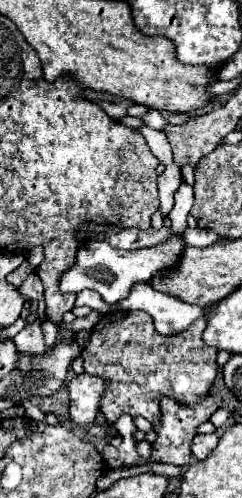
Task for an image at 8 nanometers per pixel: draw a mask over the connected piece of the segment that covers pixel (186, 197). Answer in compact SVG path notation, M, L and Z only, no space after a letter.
M182 183L174 195L176 205L170 211L170 221L172 221L172 235L164 241L158 243L156 247L148 247L148 249L138 249L138 251L122 251L122 249L114 249L110 247L106 241L88 241L80 247L78 255L76 255L76 263L72 269L68 269L62 279L60 279L60 289L62 291L72 291L72 293L80 293L84 289L94 289L102 295L104 303L114 305L120 299L128 297L128 291L134 283L142 283L142 281L152 281L160 275L164 275L166 271L174 269L176 263L180 261L180 255L184 253L184 239L182 233L186 231L186 217L192 209L194 203L194 189L186 183Z

